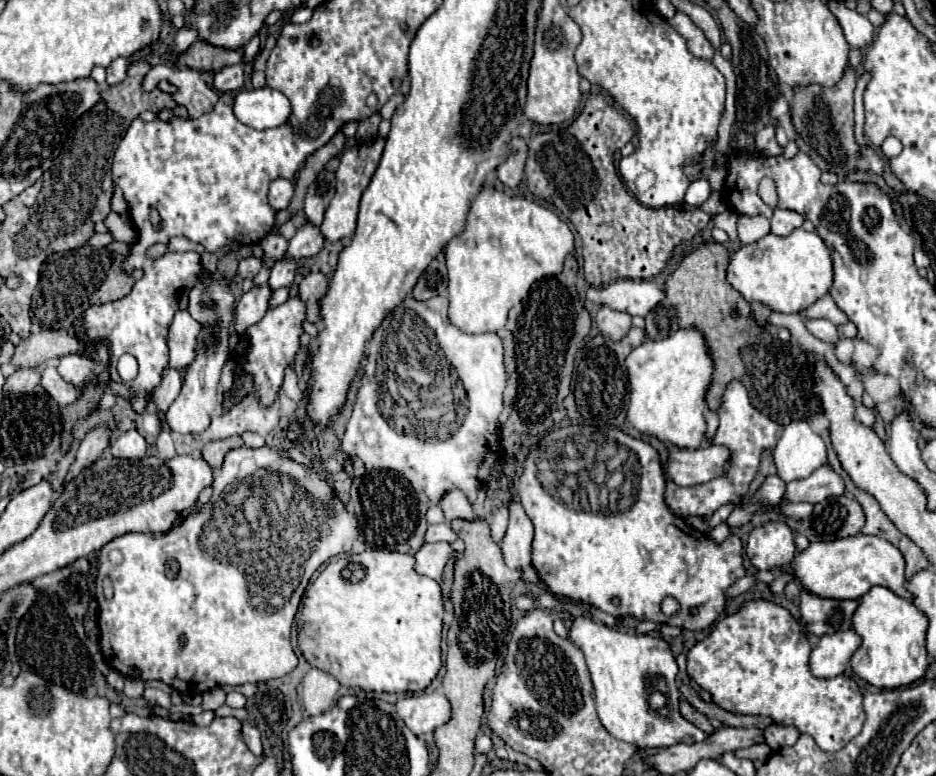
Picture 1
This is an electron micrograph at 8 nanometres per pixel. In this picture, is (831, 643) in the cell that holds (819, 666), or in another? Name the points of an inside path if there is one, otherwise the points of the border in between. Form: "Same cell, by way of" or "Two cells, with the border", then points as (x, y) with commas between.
Same cell, by way of (818, 658)

